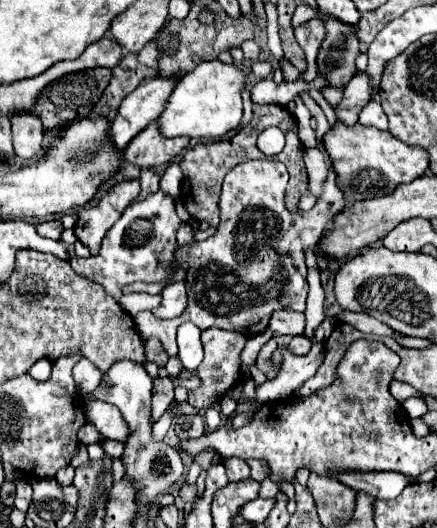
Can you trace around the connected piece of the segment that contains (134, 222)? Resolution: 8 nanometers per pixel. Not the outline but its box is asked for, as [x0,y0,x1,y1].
[70,191,186,301]

